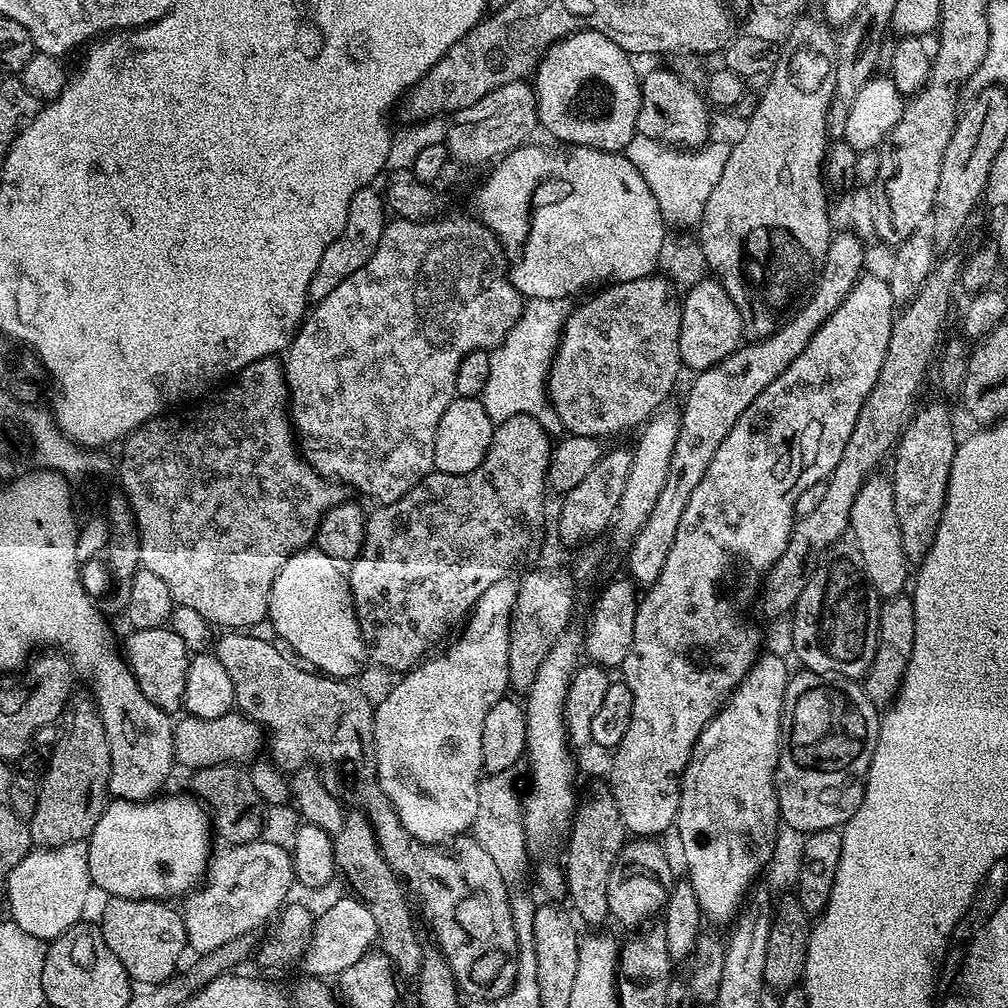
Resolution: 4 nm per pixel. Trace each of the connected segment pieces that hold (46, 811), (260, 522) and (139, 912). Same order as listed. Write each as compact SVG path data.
M88 694L79 696L69 700L64 709L59 736L50 748L48 769L38 790L38 806L28 820L33 845L40 850L87 841L110 799L108 780L114 775L110 742L95 700Z
M267 356L246 366L235 379L192 407L149 420L126 437L122 444L124 449L120 452L119 487L134 510L136 529L140 532L140 564L146 570L154 570L154 574L158 574L158 578L166 582L173 601L182 606L194 606L194 610L198 610L198 614L202 614L202 618L206 618L217 629L250 630L258 622L268 619L270 590L274 586L274 578L278 578L278 570L282 570L282 566L292 555L315 541L316 531L326 511L326 480L315 468L309 466L298 447L298 437L290 419L288 380L284 377L284 365L276 356Z
M121 896L111 897L107 902L109 904L98 919L98 927L102 938L106 938L106 946L114 950L130 979L140 986L155 986L177 975L179 968L176 967L188 948L181 909L171 908L171 903L162 900L135 900Z

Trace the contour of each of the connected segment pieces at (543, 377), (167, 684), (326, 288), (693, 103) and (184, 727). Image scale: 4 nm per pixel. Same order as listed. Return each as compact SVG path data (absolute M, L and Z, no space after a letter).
M528 300L510 334L506 334L497 348L491 349L490 378L486 378L486 390L478 398L486 406L486 414L490 414L493 425L502 423L506 418L533 416L548 431L549 437L560 438L565 435L563 422L548 402L546 385L556 348L560 345L560 332L568 321L569 311L568 300Z
M171 627L151 628L150 630L135 630L128 640L126 659L128 668L138 682L138 690L146 694L158 710L176 714L184 707L184 691L186 690L186 674L190 653L186 650L186 642L174 634Z
M372 186L363 188L358 190L358 194L354 194L354 198L350 198L350 214L346 218L346 226L339 238L322 254L322 262L308 287L309 297L313 301L326 298L326 294L331 294L336 287L342 286L342 282L346 282L350 274L362 270L362 266L370 262L374 250L378 250L378 242L382 242L386 223L386 217L384 217L386 200L374 189L375 187Z
M660 68L657 72L646 75L640 82L640 109L636 131L647 138L656 139L660 143L673 145L679 149L697 149L709 139L708 112L709 105L705 97L700 96L695 87L677 74L675 70L668 72Z
M236 710L226 713L222 718L198 718L184 714L179 719L175 721L172 730L174 760L179 767L181 764L187 770L229 762L252 762L261 755L266 744L266 736L260 725Z

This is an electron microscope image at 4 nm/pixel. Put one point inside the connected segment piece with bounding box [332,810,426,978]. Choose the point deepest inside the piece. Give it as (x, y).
(359, 858)

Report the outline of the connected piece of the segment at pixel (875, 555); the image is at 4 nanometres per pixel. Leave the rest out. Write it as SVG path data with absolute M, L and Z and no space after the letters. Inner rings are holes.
M880 475L869 476L862 488L858 490L850 510L848 526L851 539L862 554L862 566L870 586L876 591L877 596L887 598L899 596L909 587L910 561L908 555L902 550L902 530L898 526L898 514L894 510L894 490L891 479L887 475Z

